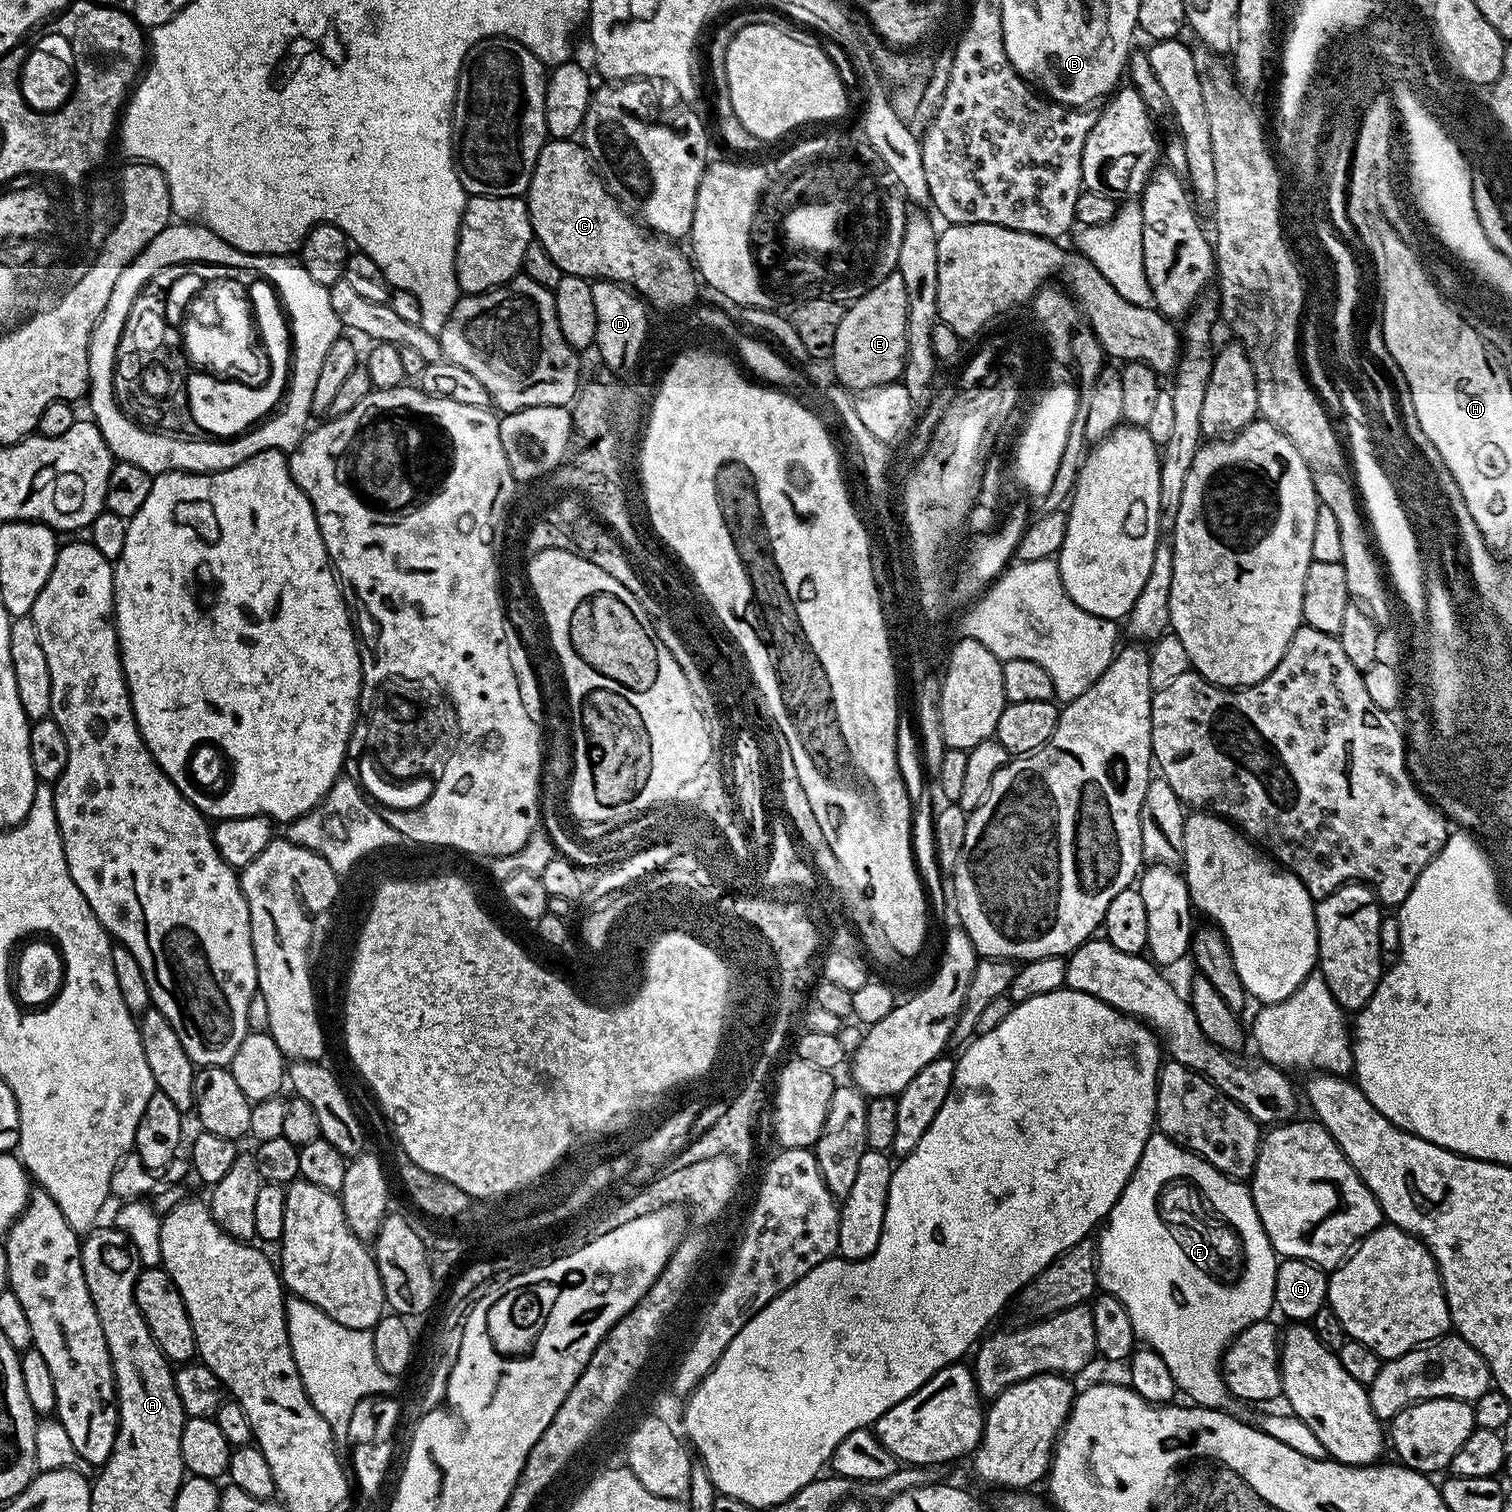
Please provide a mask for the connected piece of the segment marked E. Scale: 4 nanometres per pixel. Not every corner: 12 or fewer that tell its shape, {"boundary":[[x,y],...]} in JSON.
{"boundary":[[890,273],[847,305],[830,365],[849,390],[899,381],[906,290]]}

